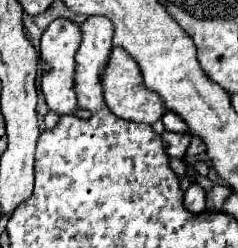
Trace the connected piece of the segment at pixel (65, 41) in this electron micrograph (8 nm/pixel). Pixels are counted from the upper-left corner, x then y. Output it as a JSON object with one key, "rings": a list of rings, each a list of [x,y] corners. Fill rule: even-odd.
{"rings":[[[54,19],[40,41],[40,61],[42,61],[42,93],[46,97],[46,103],[52,111],[56,111],[58,115],[74,114],[81,118],[88,119],[91,113],[87,110],[78,109],[76,107],[76,93],[74,93],[74,55],[80,47],[82,41],[82,33],[80,33],[80,25],[76,25],[70,19]]]}

